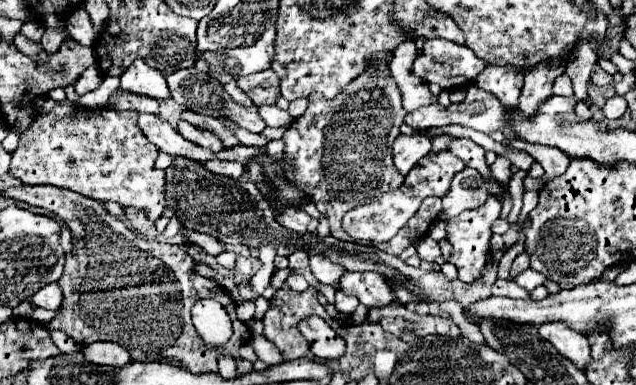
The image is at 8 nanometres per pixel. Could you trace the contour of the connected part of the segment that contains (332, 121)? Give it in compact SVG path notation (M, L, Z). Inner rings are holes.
M389 50L371 54L367 62L371 62L375 72L365 70L333 100L311 94L307 112L295 118L283 136L287 178L295 186L307 186L311 190L311 200L329 220L331 236L337 240L351 240L341 228L341 218L347 210L371 202L383 192L403 184L403 176L395 170L391 158L391 146L405 118L395 116L395 112L403 112L403 104L399 86L389 70L391 58L393 52Z

